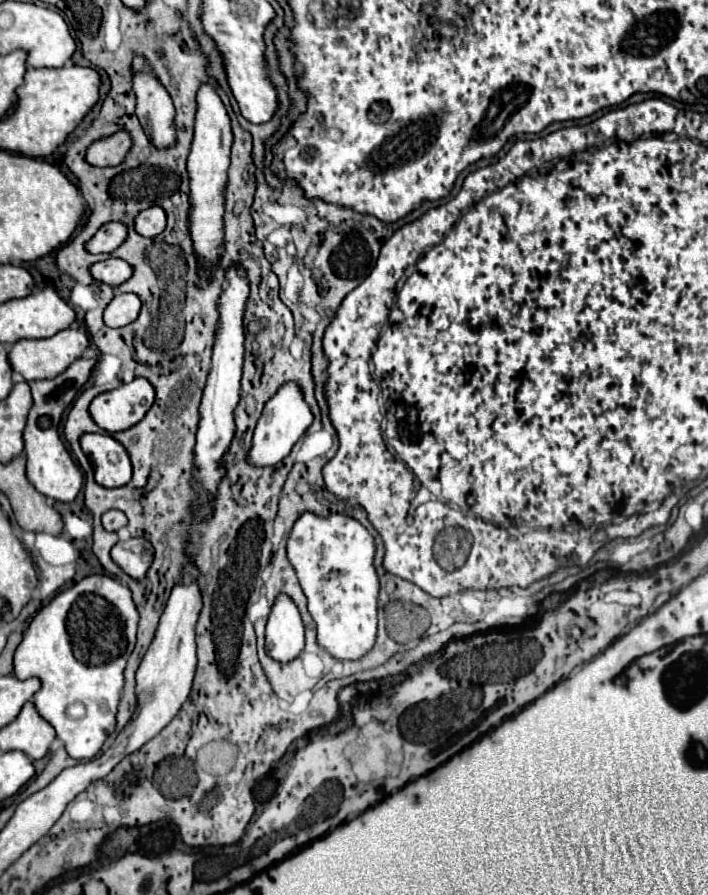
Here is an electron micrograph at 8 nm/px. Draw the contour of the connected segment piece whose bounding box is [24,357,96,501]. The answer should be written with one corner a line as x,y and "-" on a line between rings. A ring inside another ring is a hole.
80,357
76,359
62,375
56,379
44,379
44,381
30,381
34,405
28,413
28,423
24,429
24,449
26,449
26,475
30,483
46,497
52,497
56,501
74,501
78,491
82,489
82,473
74,465
70,453
66,451
64,443
60,441
56,425
62,419
62,413
66,407
72,405
76,395
82,391
82,387
88,383
92,369
96,365
96,359

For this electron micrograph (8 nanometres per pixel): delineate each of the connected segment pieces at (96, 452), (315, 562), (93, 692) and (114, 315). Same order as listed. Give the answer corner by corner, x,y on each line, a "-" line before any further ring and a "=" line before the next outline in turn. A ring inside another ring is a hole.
86,433
80,439
82,451
94,467
96,483
102,487
122,487
132,477
132,463
122,443
110,435
=
304,513
288,539
288,559
296,569
308,599
308,611
318,627
318,645
338,661
362,659
376,641
380,583
372,567
374,539
356,521
344,515
318,517
=
90,575
90,577
84,577
82,581
74,583
70,589
60,591
48,605
44,605
44,607
36,613
36,617
32,619
32,623
28,625
28,629
26,629
26,633
24,633
24,639
22,639
22,643
18,645
18,649
16,649
16,655
14,655
14,675
16,675
18,679
38,677
38,679
42,681
42,689
32,697
32,701
34,701
38,713
56,729
58,739
64,741
68,755
74,757
74,759
92,759
92,757
100,751
106,735
108,735
110,731
114,731
114,717
116,717
120,693
122,693
122,687
124,687
124,667
126,667
126,661
128,661
128,657
130,657
130,653
132,653
132,649
134,649
134,643
136,643
136,623
138,623
138,611
136,611
136,605
134,605
134,601
132,601
130,589
128,589
126,585
122,585
122,583
118,583
118,581
116,581
114,577
110,577
110,575
-
76,705
78,705
80,709
84,709
84,711
78,711
78,713
76,713
76,709
74,709
=
116,293
116,297
110,301
110,305
104,311
104,323
108,327
124,327
132,321
136,321
140,313
142,301
134,293

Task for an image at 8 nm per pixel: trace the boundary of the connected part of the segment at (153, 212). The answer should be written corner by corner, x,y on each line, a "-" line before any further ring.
150,207
136,215
134,229
144,237
156,237
166,229
166,213
162,207

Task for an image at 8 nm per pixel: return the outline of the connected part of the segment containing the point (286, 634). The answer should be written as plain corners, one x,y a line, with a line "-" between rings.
278,595
266,625
266,653
278,663
290,663
304,649
304,625
288,595

